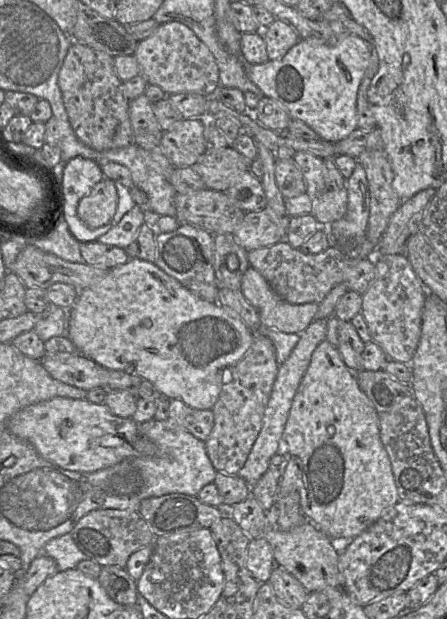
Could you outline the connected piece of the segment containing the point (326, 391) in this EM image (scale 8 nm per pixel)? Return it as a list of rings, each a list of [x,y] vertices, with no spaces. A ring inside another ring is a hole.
[[[327,340],[314,350],[310,364],[293,398],[277,453],[286,457],[272,507],[266,511],[269,526],[279,517],[279,499],[298,492],[305,518],[316,525],[341,553],[346,544],[360,535],[383,513],[400,501],[392,468],[379,430],[379,414],[360,389],[356,374],[344,363],[337,348]]]

